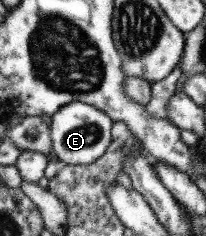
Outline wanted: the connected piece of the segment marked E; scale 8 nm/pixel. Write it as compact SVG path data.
M72 101L51 116L50 138L54 155L64 164L89 165L97 161L112 140L113 120L106 112L83 103Z

